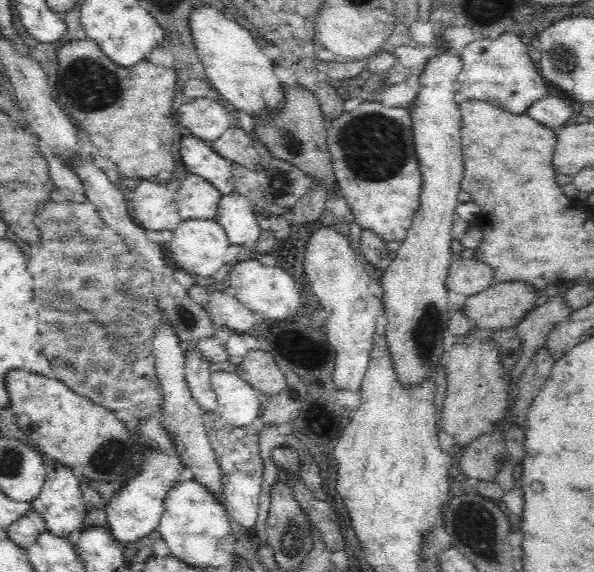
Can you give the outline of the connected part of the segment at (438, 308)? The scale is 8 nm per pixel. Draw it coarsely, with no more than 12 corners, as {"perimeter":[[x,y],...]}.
{"perimeter":[[460,54],[422,68],[410,109],[423,189],[383,277],[404,386],[432,376],[463,178]]}

